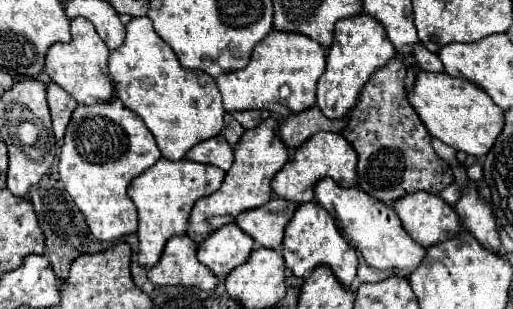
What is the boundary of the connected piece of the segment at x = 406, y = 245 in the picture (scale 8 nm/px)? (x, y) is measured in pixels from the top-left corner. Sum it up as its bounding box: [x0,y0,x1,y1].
[313,177,425,283]

